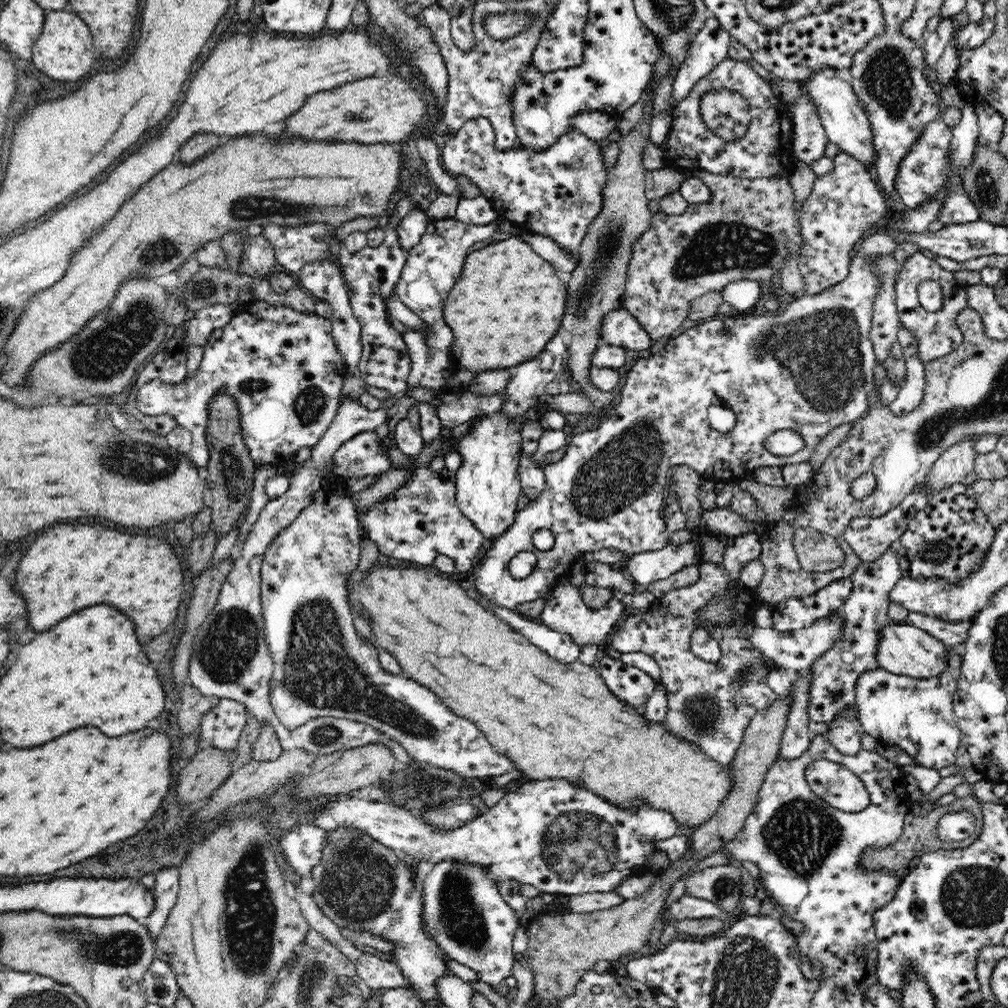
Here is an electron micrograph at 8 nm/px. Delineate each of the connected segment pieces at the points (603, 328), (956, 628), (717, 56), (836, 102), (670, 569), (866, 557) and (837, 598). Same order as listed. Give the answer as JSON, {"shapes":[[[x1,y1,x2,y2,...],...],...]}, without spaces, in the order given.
{"shapes":[[[623,306,606,313,599,326,600,343,648,354,653,339]],[[909,612,904,622,928,631,930,635,942,640,948,648,961,648,968,638,970,626,973,623,973,621,958,621,957,623,944,621,918,612]],[[709,14,705,26,693,38,688,54,674,77,672,98,677,104,689,93,698,78,729,57,730,37,722,24]],[[822,68,822,70,812,74,805,81,808,85,808,95,810,95,812,103,816,105,818,117,822,121,829,142,838,144,842,153,856,158,858,163,862,163,862,166,870,171,871,168,876,167,877,162,872,125,870,125,867,112,861,105,853,88,836,71,837,68]],[[669,543,660,550,631,555,626,568,635,579,634,583,643,586,643,583,663,581,682,571,684,567,690,566,696,557,698,554,693,543,677,546]],[[921,483,897,508,890,510,885,516,853,518,843,532,848,546,859,555,862,562,876,562,890,546,897,545,899,538,906,532,907,524,914,518,914,515,926,507,930,498,926,497,926,494,928,492,925,492,925,483]],[[851,577,840,578,810,595,770,604,767,607,771,610,773,628,785,632,808,628,815,620,842,608,852,589]]]}

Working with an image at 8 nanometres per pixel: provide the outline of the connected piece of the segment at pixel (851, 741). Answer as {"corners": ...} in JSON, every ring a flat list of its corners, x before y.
{"corners":[[846,708,846,710,842,710,840,712,840,716,834,720,834,722,828,723,829,730,826,734,820,734,824,735,824,737,828,738,828,741,840,751,840,753,846,753,846,754,856,754,858,750,862,749,862,744,860,743,860,736,863,732,862,724,860,720,858,719,858,710,851,710,851,708]]}

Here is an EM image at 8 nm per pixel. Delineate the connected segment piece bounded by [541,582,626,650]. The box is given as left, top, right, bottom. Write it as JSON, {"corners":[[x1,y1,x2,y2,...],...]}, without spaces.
{"corners":[[569,582,554,585,552,589,551,597,545,602,541,614,542,622,556,632,569,634,581,649,589,643,594,643,602,650,606,635,626,610,622,600,612,597,604,606,596,609,589,607,582,598,581,590]]}

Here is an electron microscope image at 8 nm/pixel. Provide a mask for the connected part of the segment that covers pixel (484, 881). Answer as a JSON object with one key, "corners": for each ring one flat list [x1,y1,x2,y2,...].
{"corners":[[444,861,428,867,424,873,426,929,438,941,451,960,466,965,488,985,503,985,512,976,515,962,512,951,514,932,521,926,519,916,506,905,498,883,482,867]]}

